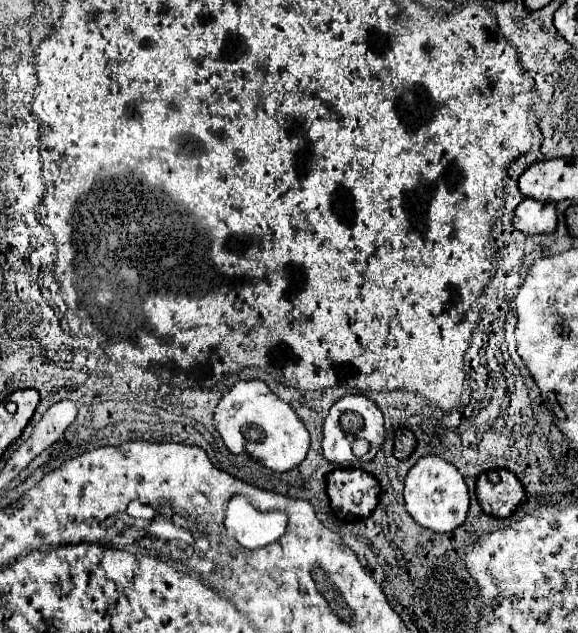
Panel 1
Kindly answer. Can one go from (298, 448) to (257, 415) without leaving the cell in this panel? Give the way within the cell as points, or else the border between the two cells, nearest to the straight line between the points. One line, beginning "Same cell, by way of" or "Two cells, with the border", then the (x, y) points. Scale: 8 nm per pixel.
Same cell, by way of (269, 427)

